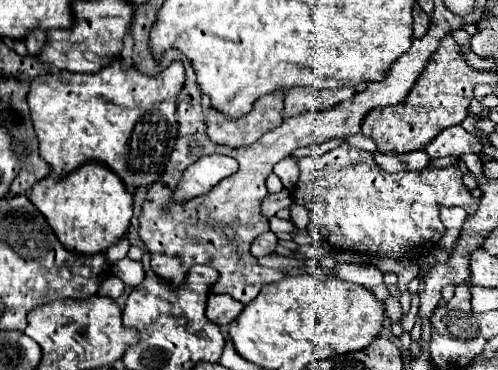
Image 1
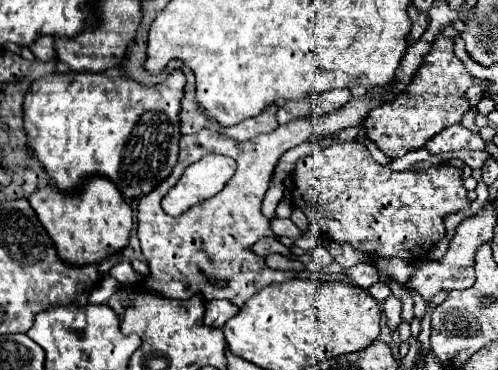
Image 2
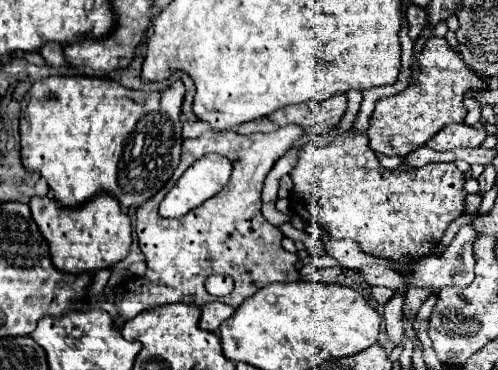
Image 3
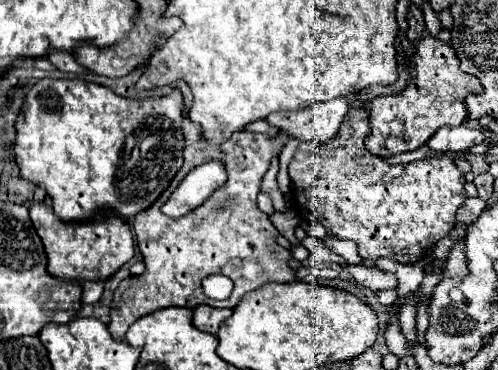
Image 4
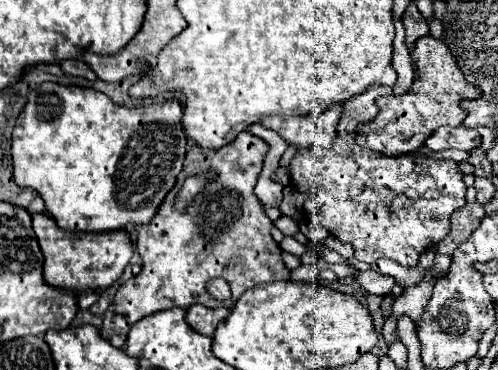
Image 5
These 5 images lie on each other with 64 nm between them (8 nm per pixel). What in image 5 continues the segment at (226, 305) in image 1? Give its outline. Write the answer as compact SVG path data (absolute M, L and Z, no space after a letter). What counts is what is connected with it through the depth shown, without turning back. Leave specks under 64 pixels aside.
M194 304L192 308L188 308L188 316L186 322L192 330L196 330L198 334L206 334L206 336L214 336L216 326L226 320L226 316L230 314L228 308L206 308L200 304Z

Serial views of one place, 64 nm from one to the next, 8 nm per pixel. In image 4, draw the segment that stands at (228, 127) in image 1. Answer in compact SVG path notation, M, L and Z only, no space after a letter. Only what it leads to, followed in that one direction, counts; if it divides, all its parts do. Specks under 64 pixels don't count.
M256 120L256 122L248 124L244 130L246 130L246 132L268 134L268 136L278 134L278 130L276 130L276 128L272 128L272 126L270 126L266 120Z

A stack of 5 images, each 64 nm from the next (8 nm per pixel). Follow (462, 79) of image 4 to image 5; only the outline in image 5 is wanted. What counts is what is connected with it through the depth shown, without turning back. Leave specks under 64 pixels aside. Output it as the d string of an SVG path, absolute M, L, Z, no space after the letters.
M434 36L416 40L410 58L414 66L412 88L402 96L378 98L376 118L364 124L364 128L358 128L358 144L382 156L410 154L418 150L436 128L460 126L466 118L466 110L460 106L460 102L464 98L482 96L482 90L476 84L470 84L460 68L456 68L456 58L450 54L450 48L442 40L436 40Z

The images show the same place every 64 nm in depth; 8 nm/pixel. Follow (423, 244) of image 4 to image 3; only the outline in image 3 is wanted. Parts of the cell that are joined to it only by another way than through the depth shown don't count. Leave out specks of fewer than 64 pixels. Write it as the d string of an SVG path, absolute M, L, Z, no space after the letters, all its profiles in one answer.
M338 134L326 148L308 142L290 172L294 190L292 210L304 222L320 224L334 238L354 240L362 252L412 262L430 254L448 224L464 212L464 174L452 162L434 162L422 168L384 170L368 148L366 134Z

